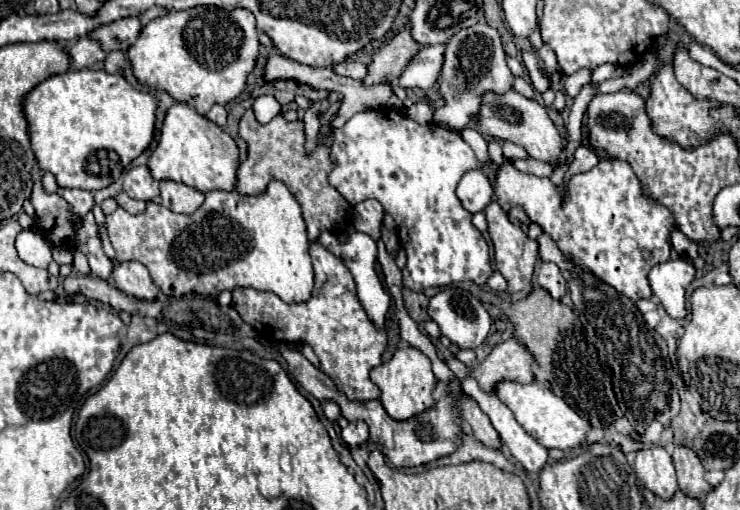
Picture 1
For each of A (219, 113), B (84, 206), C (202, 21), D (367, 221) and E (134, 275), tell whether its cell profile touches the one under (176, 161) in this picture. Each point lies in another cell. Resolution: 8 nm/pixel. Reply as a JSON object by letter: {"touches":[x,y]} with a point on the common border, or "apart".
{"A":{"touches":[213,122]},"B":"apart","C":{"touches":[192,107]},"D":"apart","E":"apart"}

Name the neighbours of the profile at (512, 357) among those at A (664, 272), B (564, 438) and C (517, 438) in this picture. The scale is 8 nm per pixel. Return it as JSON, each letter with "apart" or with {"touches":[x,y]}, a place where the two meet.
{"A":"apart","B":{"touches":[513,380]},"C":{"touches":[477,382]}}

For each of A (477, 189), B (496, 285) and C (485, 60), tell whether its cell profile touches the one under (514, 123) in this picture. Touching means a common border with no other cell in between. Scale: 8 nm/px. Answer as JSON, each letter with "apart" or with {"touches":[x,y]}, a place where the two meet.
{"A":"apart","B":"apart","C":{"touches":[484,94]}}

